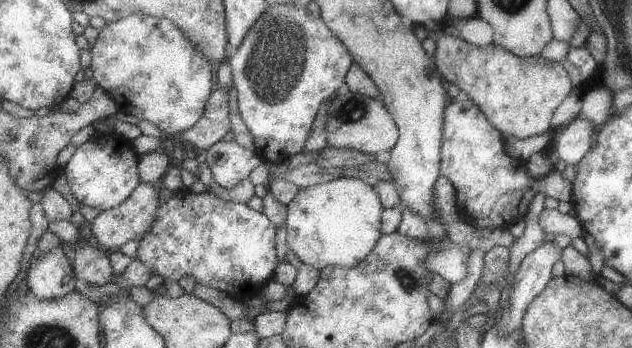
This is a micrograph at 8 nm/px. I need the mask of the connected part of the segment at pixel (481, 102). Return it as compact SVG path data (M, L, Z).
M433 28L432 37L436 41L434 61L441 75L447 83L453 83L459 87L462 96L469 98L485 114L492 126L507 136L519 139L531 135L542 134L549 127L549 119L555 111L555 107L567 97L571 91L571 83L567 79L565 69L559 62L547 61L541 56L525 56L520 58L502 47L489 45L482 48L474 46L461 38L450 37L441 32L442 29Z

